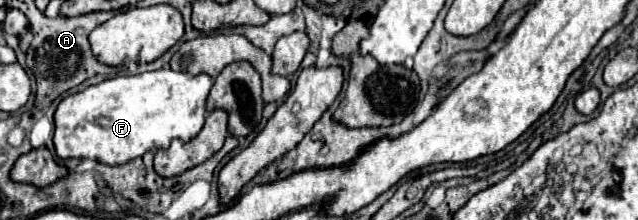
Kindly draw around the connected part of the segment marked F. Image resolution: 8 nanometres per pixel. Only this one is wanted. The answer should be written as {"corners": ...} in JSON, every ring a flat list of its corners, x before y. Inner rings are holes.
{"corners":[[161,68,135,76,103,80,83,92,65,96,55,110,55,154,59,158,91,158,101,164,119,166,149,150,169,148,171,140,189,142,205,122,205,102,213,78,191,76]]}

